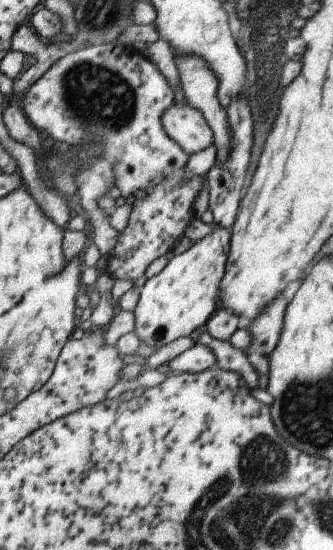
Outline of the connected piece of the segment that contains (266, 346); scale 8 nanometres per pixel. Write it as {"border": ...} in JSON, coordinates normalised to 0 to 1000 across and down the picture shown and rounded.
{"border":[[[856,531],[823,538],[778,571],[751,584],[727,587],[727,593],[751,605],[751,624],[721,636],[775,685],[784,682],[793,685],[808,673],[805,647],[835,624],[871,535],[874,531]]]}

